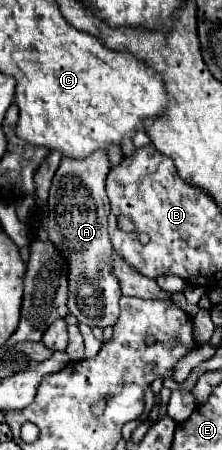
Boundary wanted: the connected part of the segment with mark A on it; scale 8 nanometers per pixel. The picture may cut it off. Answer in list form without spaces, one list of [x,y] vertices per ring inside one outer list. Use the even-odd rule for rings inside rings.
[[[98,150],[98,154],[90,154],[90,158],[62,158],[54,178],[52,178],[52,188],[50,188],[50,210],[48,210],[48,240],[54,242],[54,246],[62,252],[62,256],[70,264],[70,298],[68,298],[68,308],[70,312],[78,318],[80,324],[88,324],[90,328],[112,328],[118,322],[118,300],[122,296],[118,280],[110,274],[110,252],[112,252],[112,242],[108,236],[108,214],[110,214],[110,202],[106,196],[104,180],[110,172],[110,162],[106,152]]]

